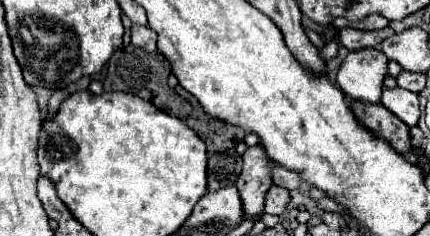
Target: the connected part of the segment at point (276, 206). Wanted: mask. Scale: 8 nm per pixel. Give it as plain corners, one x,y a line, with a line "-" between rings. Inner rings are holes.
273,185
265,195
265,213
283,215
283,211
287,209
287,201
289,201
289,191
283,191
281,187

